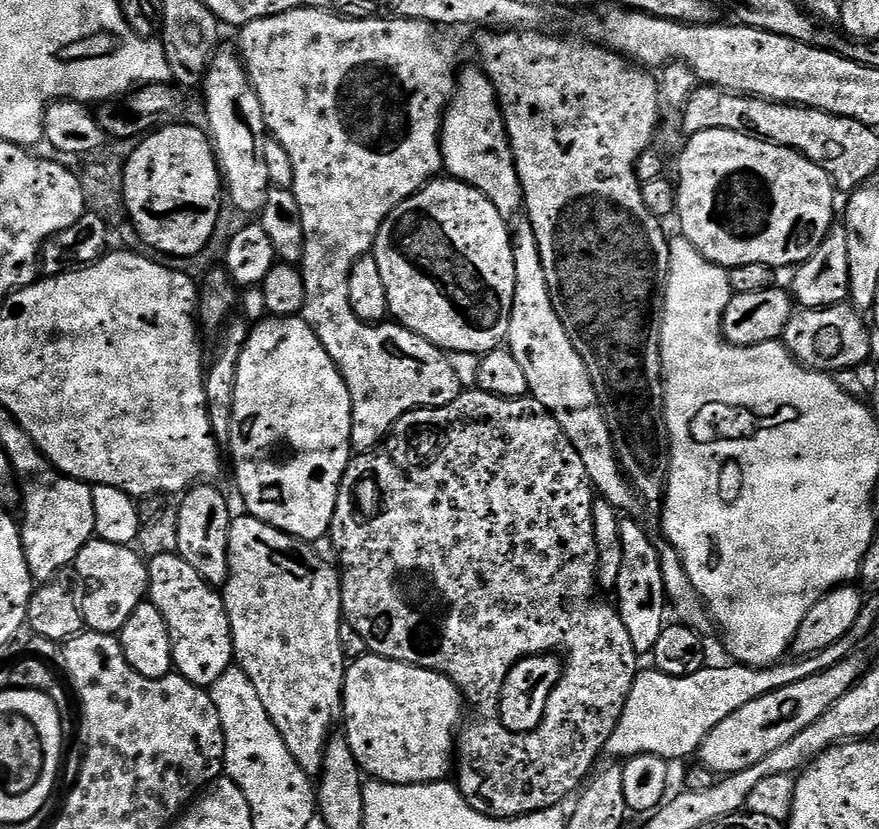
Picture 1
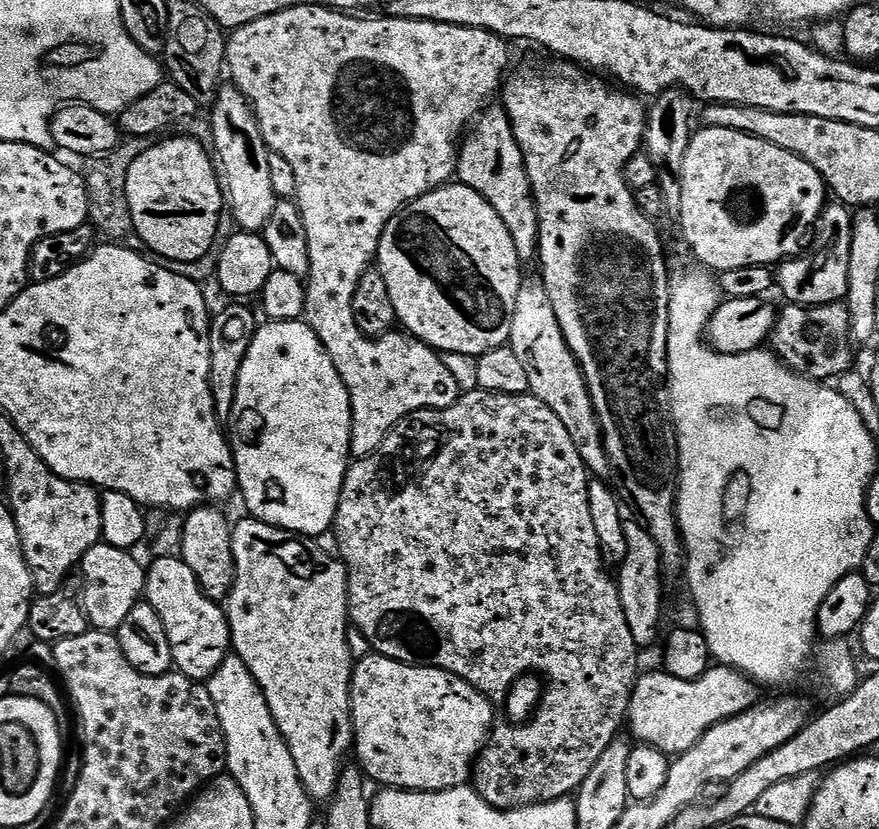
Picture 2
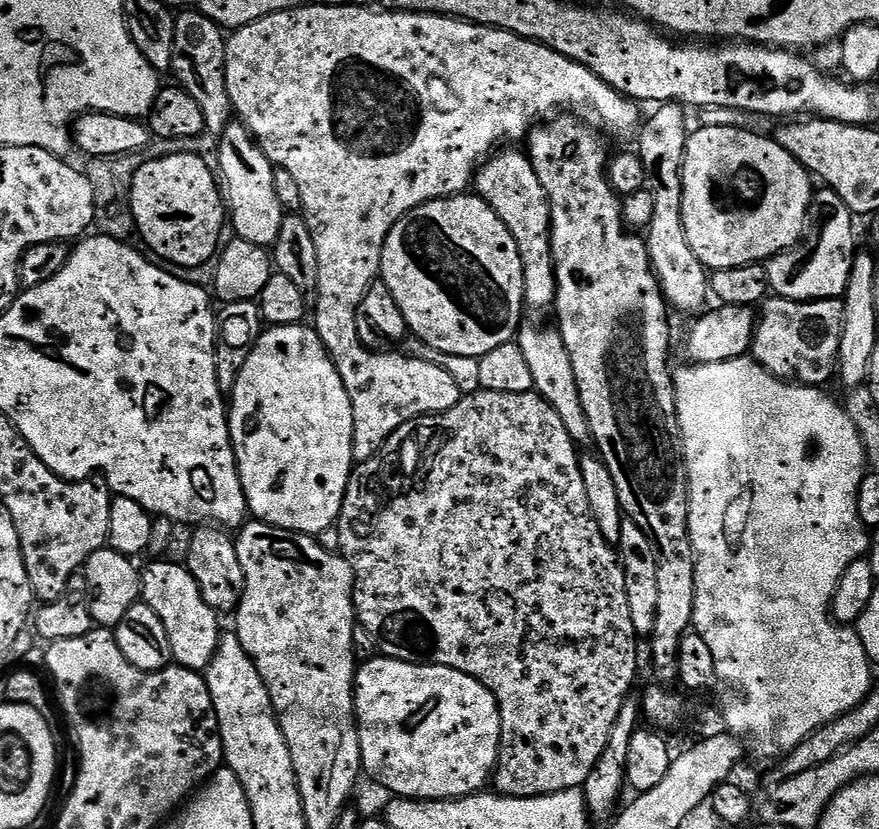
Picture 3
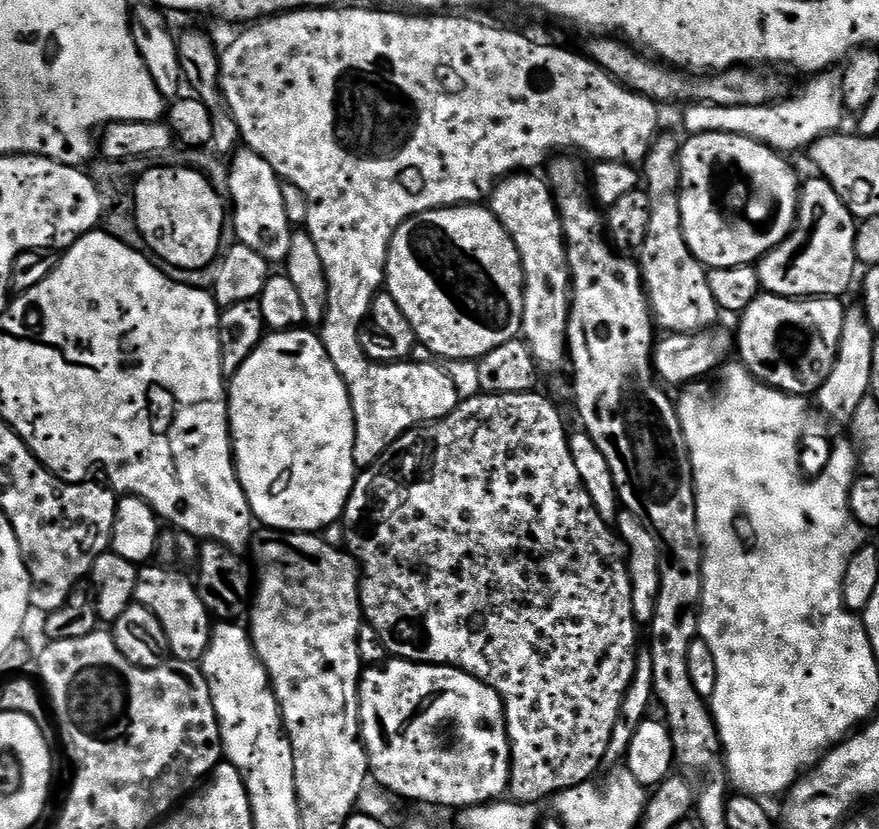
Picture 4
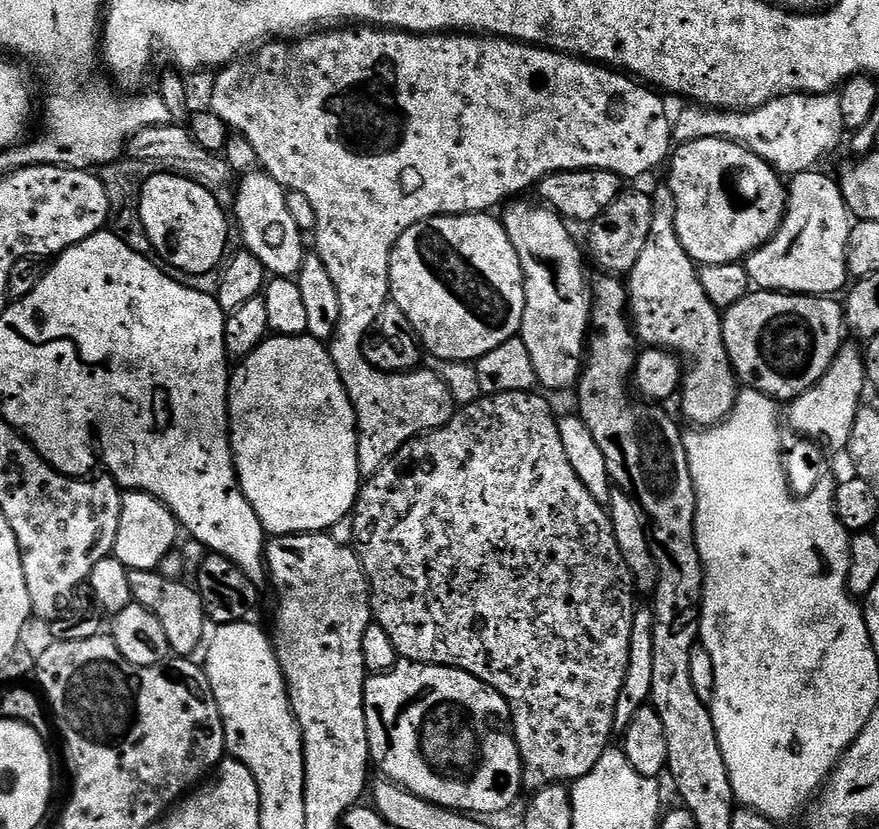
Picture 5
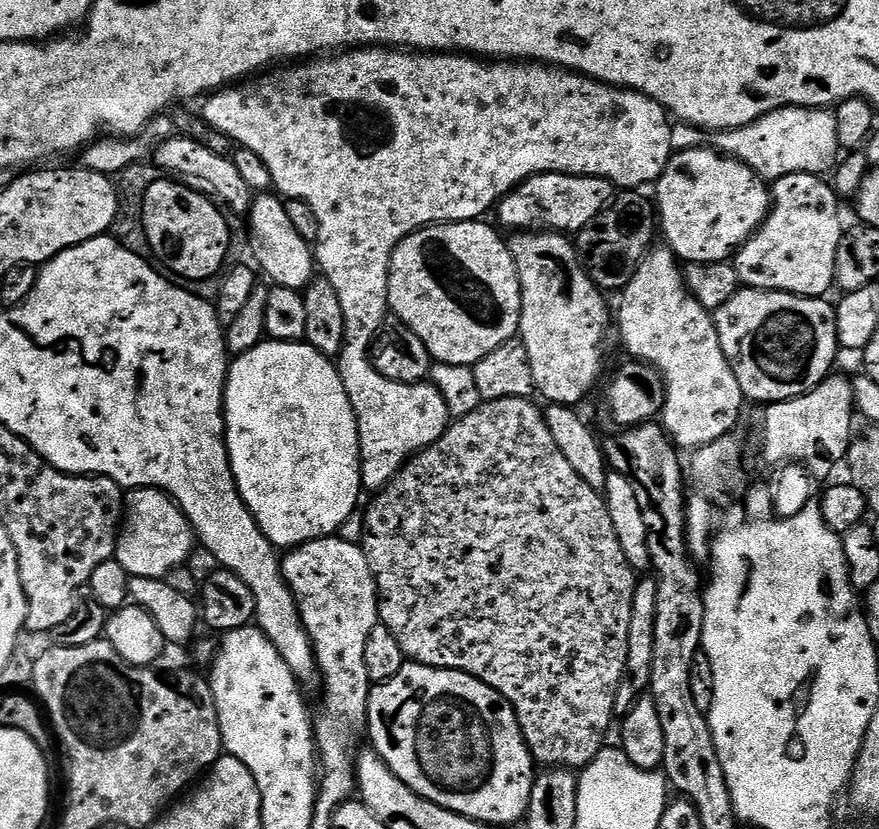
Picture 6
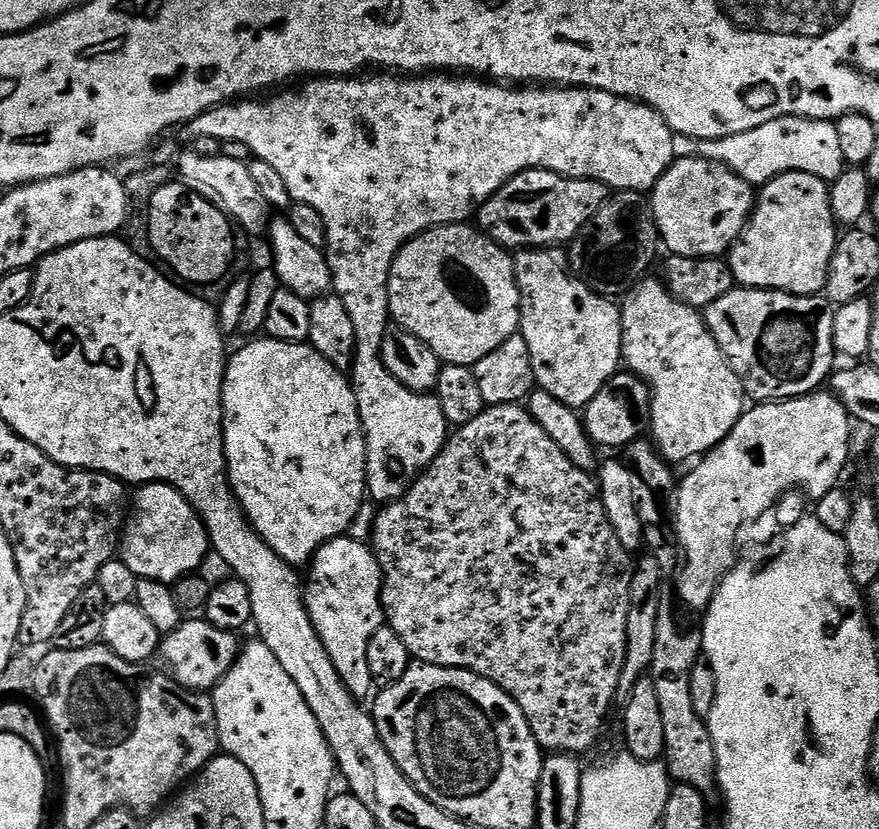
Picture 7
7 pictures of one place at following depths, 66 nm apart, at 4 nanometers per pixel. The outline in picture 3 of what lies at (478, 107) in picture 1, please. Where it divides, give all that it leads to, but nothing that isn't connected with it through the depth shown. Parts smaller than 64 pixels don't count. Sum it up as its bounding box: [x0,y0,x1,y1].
[474,146,556,309]

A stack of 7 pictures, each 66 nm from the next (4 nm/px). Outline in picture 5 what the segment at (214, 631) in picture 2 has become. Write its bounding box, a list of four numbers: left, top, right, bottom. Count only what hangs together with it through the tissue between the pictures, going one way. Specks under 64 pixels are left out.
[128,570,206,658]

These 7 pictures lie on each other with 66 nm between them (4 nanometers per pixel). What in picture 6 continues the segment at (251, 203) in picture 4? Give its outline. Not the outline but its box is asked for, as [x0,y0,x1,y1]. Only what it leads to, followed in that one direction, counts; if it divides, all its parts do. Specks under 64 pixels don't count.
[246,194,318,288]

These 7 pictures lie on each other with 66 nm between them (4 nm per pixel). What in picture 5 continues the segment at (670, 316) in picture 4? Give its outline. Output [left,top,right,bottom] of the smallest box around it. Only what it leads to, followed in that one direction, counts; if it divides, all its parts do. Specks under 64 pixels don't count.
[626,186,738,429]

